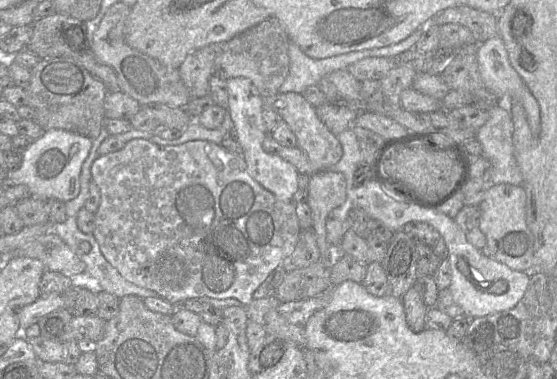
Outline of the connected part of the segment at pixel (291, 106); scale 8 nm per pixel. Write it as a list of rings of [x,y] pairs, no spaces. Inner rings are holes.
[[[278,93],[271,97],[263,97],[264,110],[272,110],[279,114],[290,127],[297,139],[297,147],[308,158],[308,171],[304,174],[313,175],[336,165],[343,156],[343,148],[338,137],[318,117],[313,107],[301,93]]]

